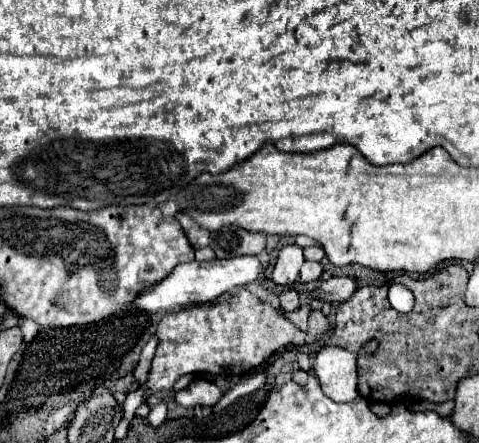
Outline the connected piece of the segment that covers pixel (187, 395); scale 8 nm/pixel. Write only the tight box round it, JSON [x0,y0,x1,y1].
[175,379,223,407]

